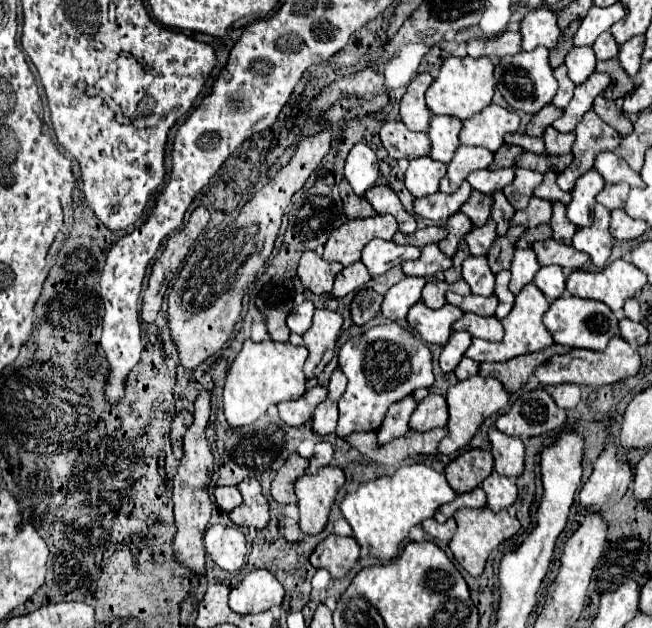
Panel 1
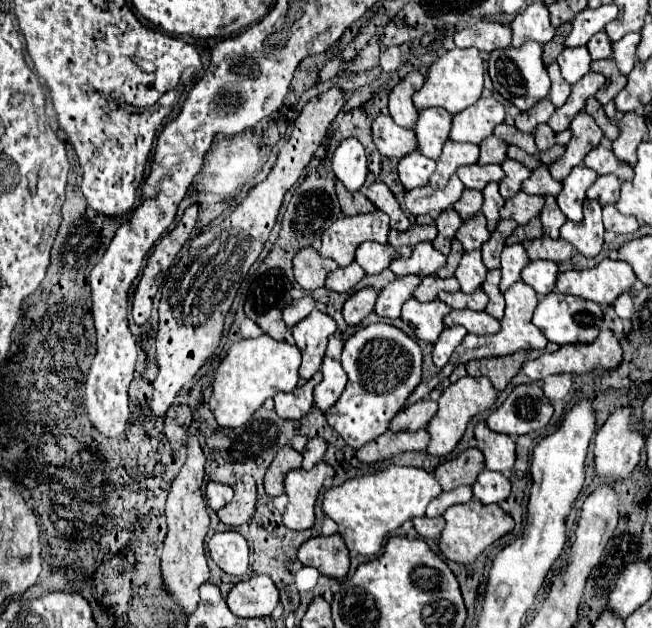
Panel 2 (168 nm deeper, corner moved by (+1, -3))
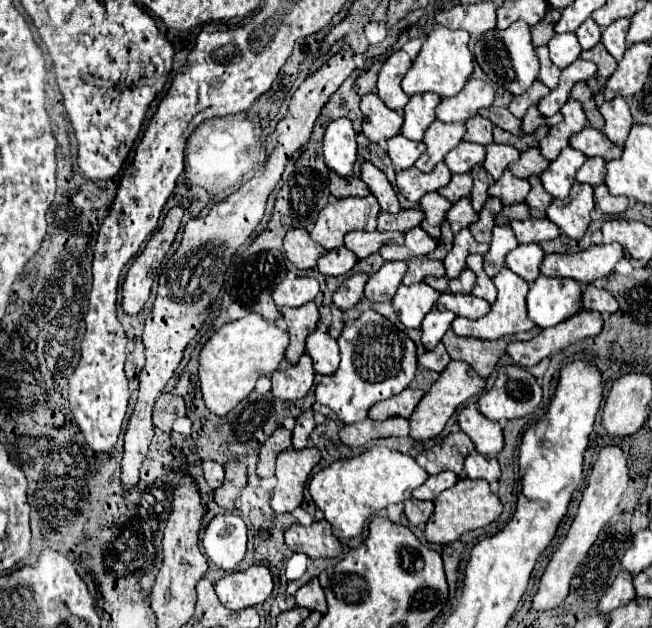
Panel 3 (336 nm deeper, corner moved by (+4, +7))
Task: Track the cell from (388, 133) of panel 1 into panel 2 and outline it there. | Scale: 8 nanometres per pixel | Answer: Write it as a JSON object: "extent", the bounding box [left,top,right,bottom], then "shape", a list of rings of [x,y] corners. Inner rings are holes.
{"extent":[373,115,417,159],"shape":[[[377,115],[373,121],[373,143],[381,155],[393,159],[403,159],[405,155],[417,151],[415,131],[399,127],[389,115]]]}

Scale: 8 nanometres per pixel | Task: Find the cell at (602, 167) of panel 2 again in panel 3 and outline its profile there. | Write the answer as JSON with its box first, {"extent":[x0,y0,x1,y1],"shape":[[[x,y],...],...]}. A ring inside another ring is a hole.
{"extent":[570,127,622,161],"shape":[[[586,127],[578,131],[574,137],[570,137],[570,147],[582,151],[586,157],[604,157],[606,161],[618,159],[622,155],[622,149],[616,147],[608,137],[592,127]]]}

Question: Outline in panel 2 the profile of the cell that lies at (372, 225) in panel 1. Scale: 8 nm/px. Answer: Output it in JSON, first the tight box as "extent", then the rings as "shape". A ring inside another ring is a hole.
{"extent":[319,211,389,267],"shape":[[[381,211],[355,217],[341,217],[321,237],[323,245],[319,253],[337,261],[339,267],[347,267],[355,261],[355,249],[361,243],[377,241],[385,245],[389,229],[389,217]]]}

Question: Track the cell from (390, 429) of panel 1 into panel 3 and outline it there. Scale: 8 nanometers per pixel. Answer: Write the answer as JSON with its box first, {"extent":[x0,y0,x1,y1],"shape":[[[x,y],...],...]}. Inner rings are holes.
{"extent":[452,269,534,339],"shape":[[[502,269],[498,275],[492,277],[496,289],[498,289],[498,297],[496,301],[490,305],[490,313],[486,313],[486,317],[480,319],[466,319],[466,317],[456,317],[452,321],[452,329],[454,333],[458,333],[460,337],[480,337],[480,339],[498,339],[504,335],[512,335],[512,333],[520,333],[520,331],[530,331],[534,329],[534,321],[530,321],[530,317],[526,315],[526,293],[528,293],[528,283],[518,277],[516,273],[512,273],[510,269]]]}

